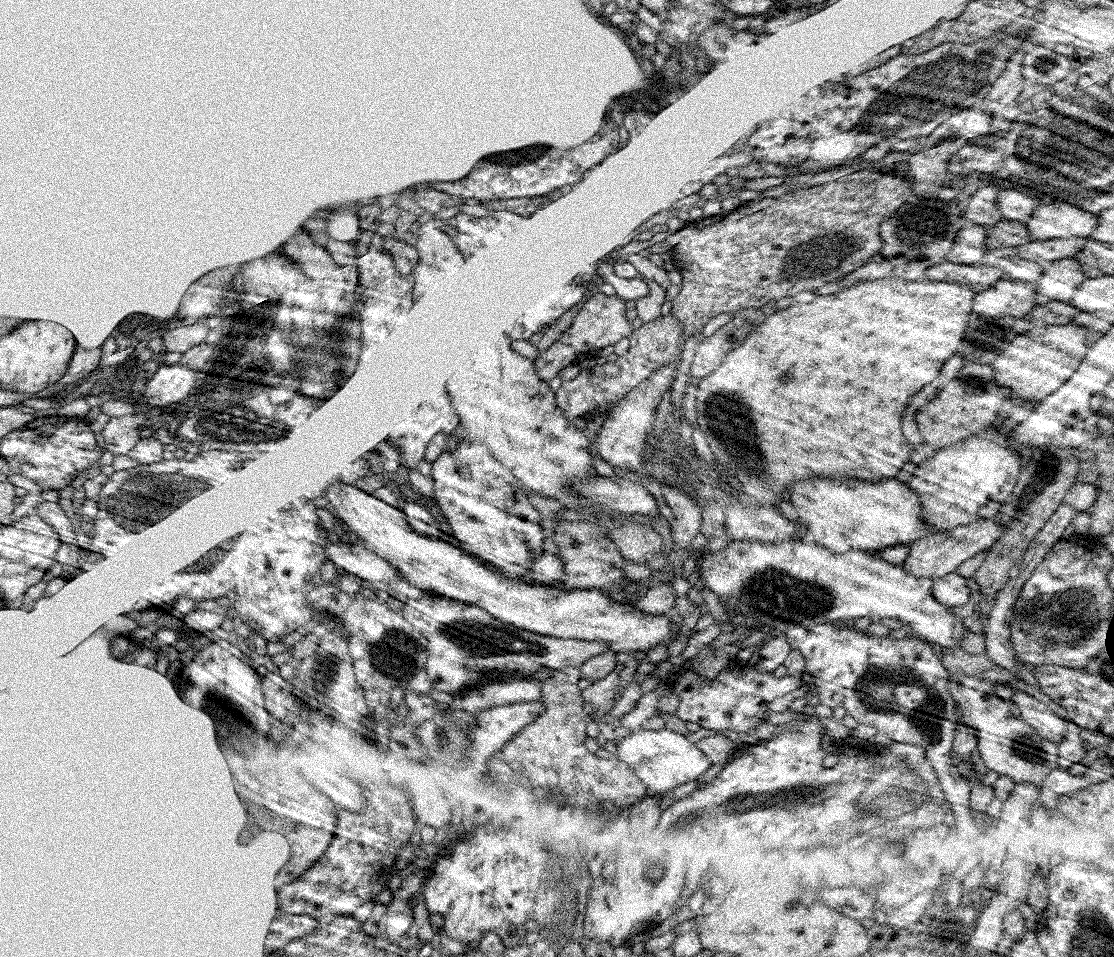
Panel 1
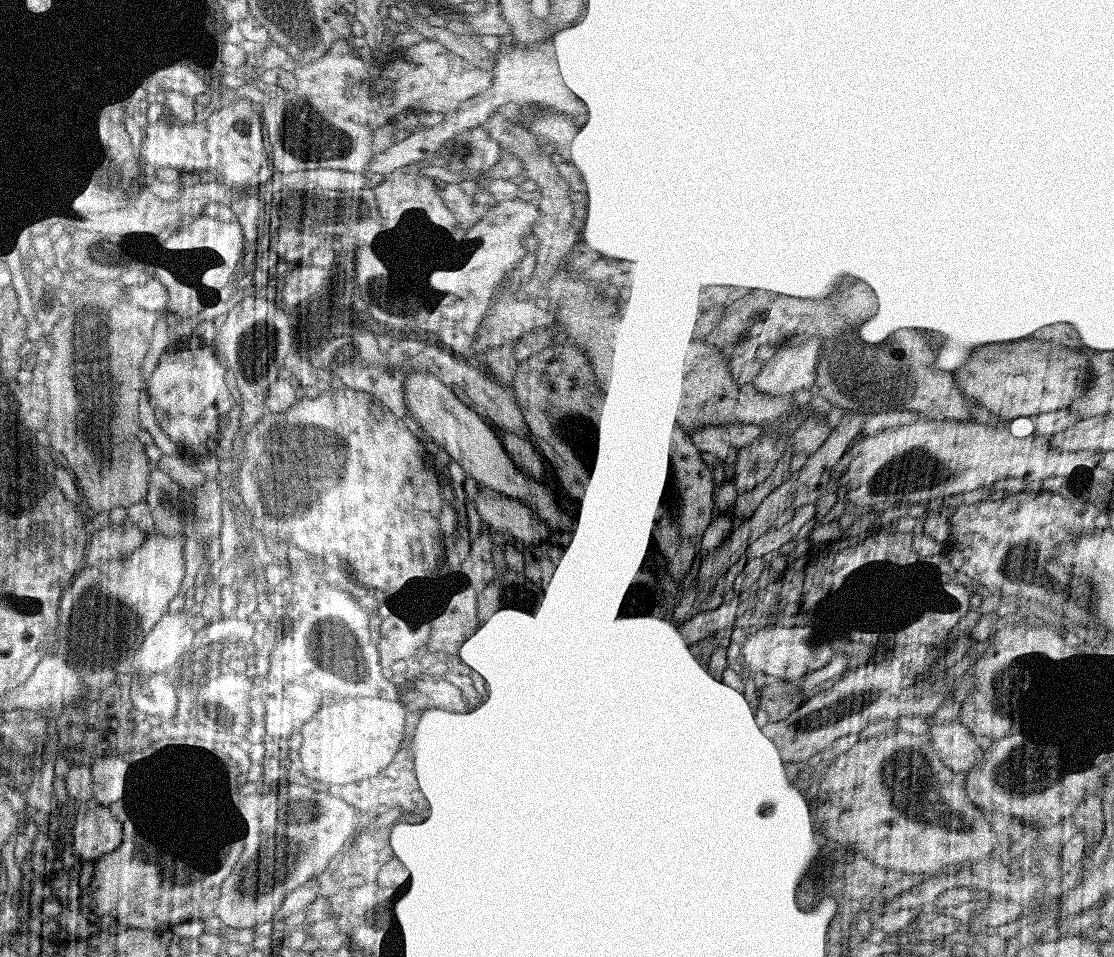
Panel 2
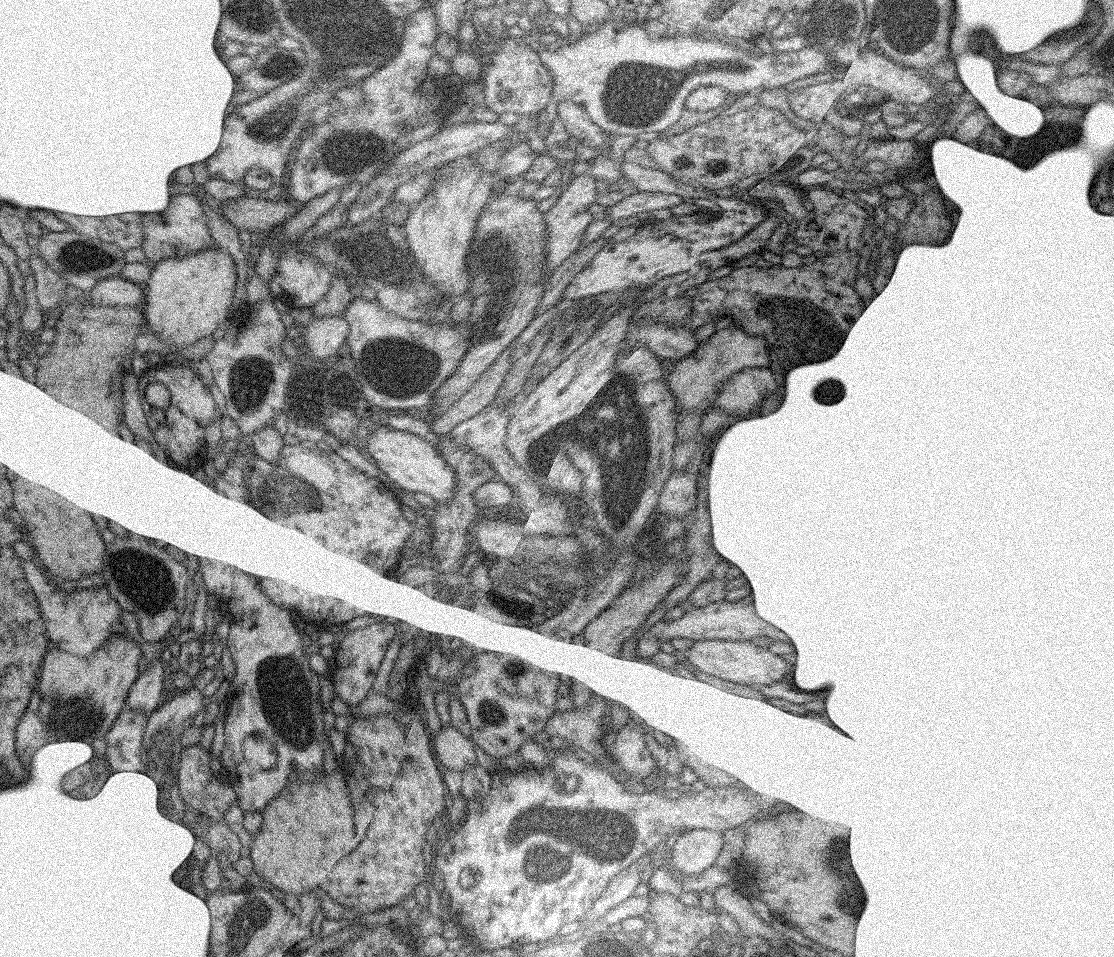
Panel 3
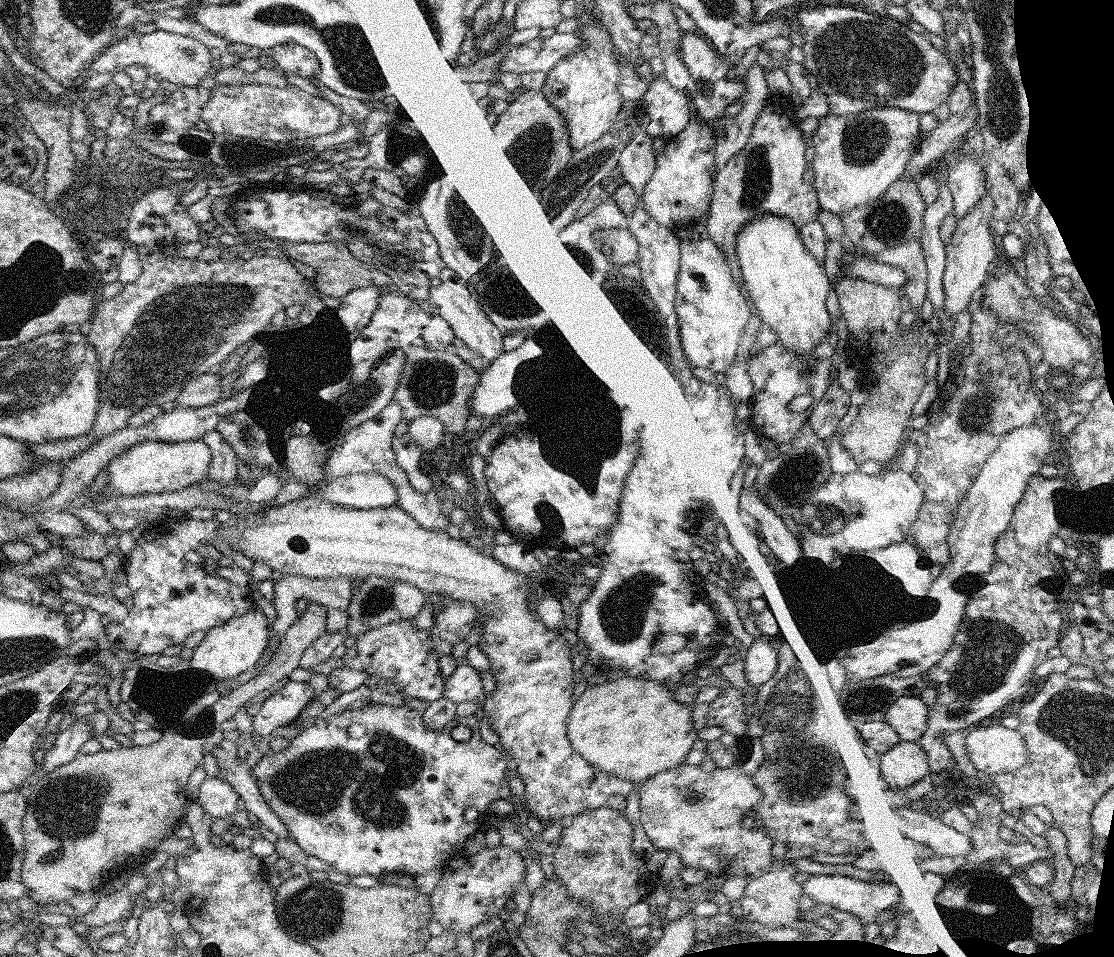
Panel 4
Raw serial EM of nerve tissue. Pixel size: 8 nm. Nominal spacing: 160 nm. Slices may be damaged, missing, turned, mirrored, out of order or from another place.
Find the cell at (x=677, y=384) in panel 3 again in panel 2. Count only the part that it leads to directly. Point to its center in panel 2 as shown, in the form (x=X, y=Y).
(x=786, y=371)

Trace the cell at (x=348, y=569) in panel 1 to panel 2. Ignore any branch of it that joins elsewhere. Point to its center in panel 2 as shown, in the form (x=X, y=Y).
(x=522, y=525)

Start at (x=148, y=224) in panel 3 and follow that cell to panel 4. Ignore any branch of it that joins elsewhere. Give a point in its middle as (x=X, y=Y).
(x=769, y=174)

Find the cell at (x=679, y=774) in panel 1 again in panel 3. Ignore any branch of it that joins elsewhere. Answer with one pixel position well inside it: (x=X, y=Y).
(x=733, y=661)

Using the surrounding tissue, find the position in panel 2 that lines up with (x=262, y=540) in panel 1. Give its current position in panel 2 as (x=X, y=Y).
(x=362, y=471)

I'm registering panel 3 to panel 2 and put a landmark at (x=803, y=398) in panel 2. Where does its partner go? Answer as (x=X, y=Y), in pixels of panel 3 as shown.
(x=761, y=374)

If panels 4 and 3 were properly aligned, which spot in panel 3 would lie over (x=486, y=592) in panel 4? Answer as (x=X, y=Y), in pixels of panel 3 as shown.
(x=404, y=665)

